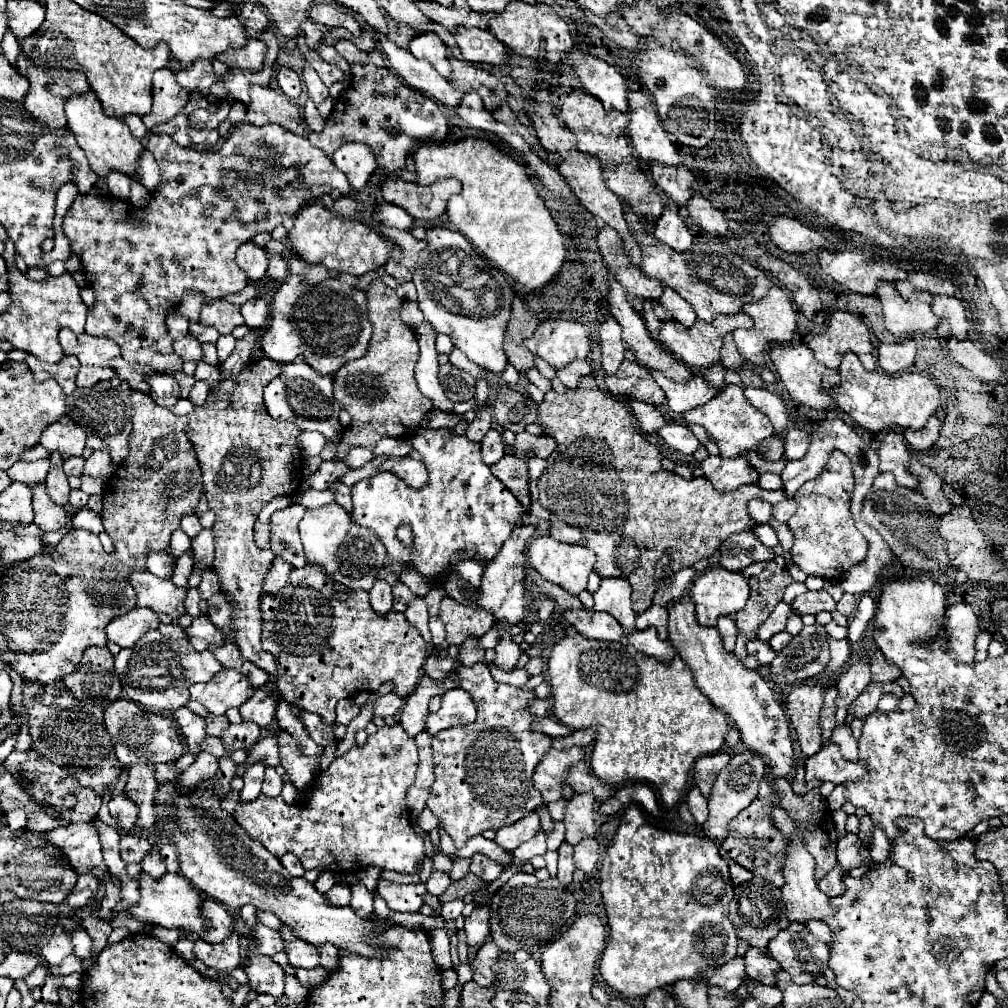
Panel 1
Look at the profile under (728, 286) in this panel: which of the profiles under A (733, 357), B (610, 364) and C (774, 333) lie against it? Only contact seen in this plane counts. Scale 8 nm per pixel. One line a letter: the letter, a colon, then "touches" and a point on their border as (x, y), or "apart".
A: apart
B: apart
C: touches (759, 299)

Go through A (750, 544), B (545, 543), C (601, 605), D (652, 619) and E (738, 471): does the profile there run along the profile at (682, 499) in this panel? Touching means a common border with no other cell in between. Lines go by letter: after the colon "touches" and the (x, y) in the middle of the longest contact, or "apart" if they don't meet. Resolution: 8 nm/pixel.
A: touches (733, 534)
B: touches (578, 545)
C: touches (631, 589)
D: touches (645, 609)
E: touches (726, 491)

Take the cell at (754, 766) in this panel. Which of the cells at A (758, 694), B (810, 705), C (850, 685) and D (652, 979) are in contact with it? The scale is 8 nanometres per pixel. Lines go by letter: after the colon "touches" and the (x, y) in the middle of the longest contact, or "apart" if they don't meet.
A: touches (763, 760)
B: apart
C: apart
D: touches (711, 839)

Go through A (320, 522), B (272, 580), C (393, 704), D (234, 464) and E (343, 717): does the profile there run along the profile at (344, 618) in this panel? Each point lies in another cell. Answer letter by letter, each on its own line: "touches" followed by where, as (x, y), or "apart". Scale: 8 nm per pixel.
A: touches (335, 579)
B: touches (283, 587)
C: touches (398, 695)
D: touches (261, 636)
E: touches (336, 706)

